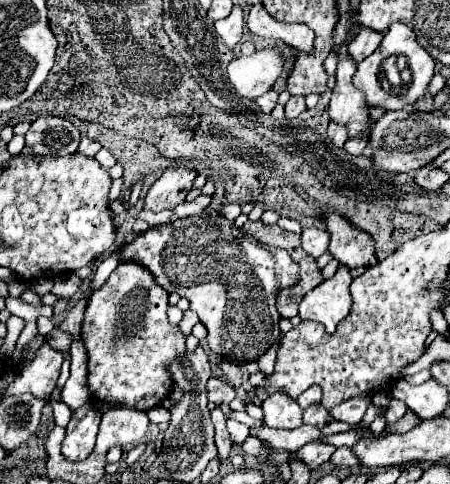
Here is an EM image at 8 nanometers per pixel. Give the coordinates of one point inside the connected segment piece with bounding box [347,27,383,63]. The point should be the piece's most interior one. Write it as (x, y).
(367, 41)

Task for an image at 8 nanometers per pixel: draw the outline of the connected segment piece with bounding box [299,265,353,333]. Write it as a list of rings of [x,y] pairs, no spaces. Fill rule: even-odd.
[[[341,265],[331,279],[323,281],[303,297],[299,305],[299,317],[303,321],[317,321],[325,325],[327,333],[333,333],[335,327],[351,311],[351,281],[353,277],[349,273],[349,267]]]

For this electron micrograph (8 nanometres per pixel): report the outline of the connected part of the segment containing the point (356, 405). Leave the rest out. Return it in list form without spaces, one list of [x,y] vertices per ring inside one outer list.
[[[361,393],[357,397],[351,397],[347,401],[343,401],[341,405],[337,405],[333,413],[333,417],[337,421],[343,421],[343,423],[349,423],[349,425],[355,425],[361,421],[361,417],[365,415],[367,407],[371,405],[371,395],[369,393]]]

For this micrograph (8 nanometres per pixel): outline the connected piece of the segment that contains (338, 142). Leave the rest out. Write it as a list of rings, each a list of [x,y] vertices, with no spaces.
[[[329,123],[329,129],[327,129],[327,135],[329,135],[329,139],[333,141],[333,145],[335,147],[343,147],[343,143],[347,141],[347,129],[343,129],[343,125],[339,125],[339,123]]]

